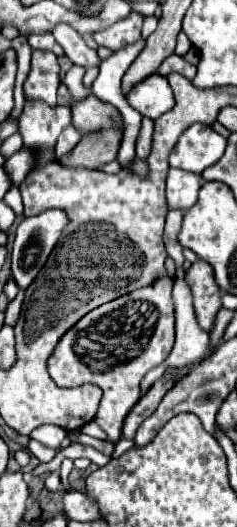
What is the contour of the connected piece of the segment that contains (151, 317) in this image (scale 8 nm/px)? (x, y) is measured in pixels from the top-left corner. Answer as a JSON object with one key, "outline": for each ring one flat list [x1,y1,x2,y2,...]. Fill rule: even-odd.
{"outline":[[171,258,165,262,167,274,163,278,157,278,151,286,139,288,139,294,133,294,129,304,123,304,115,308,113,312,109,310,107,314,99,318,97,312,89,312,83,316,57,344,55,354,49,358,49,374,57,382,57,386,71,386,71,384,95,384,103,390,103,400,100,401,95,422,107,432,109,442,117,444,121,440,121,428,123,420,127,418,127,412,139,402,141,398,141,380,143,376,159,366,171,352,173,342,175,342,175,306,171,298,173,282,175,282,175,264]]}

